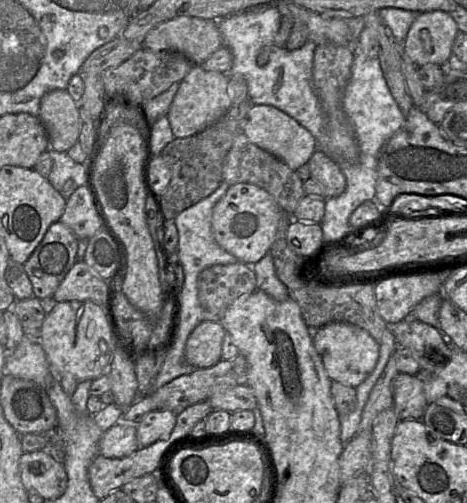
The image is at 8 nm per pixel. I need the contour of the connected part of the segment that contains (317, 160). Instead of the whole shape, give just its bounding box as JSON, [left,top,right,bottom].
[309,150,346,198]

